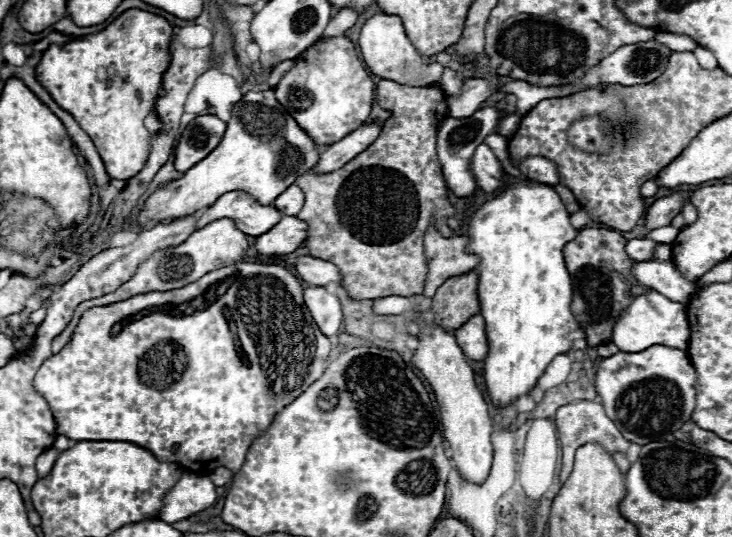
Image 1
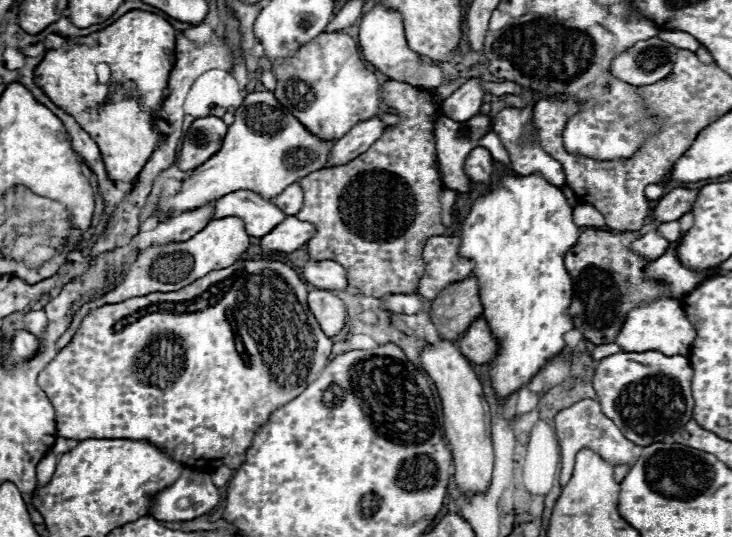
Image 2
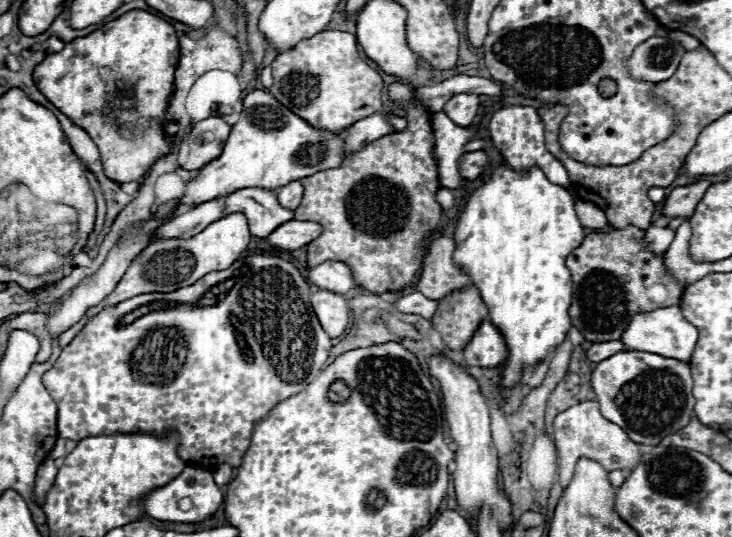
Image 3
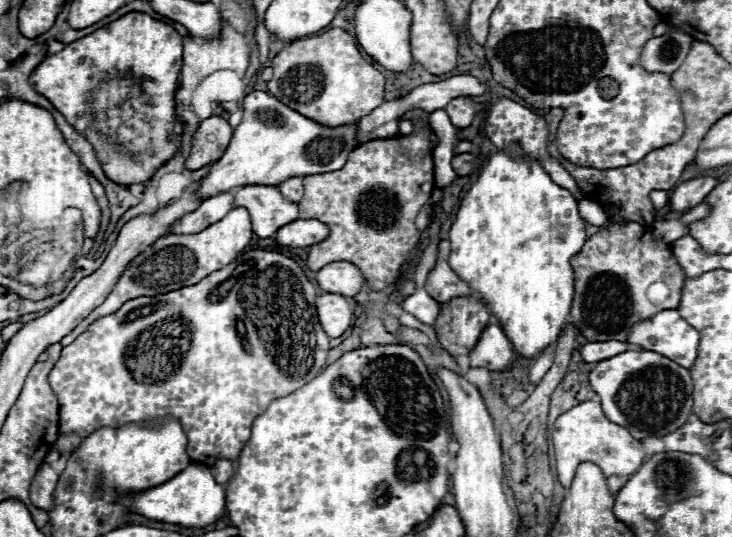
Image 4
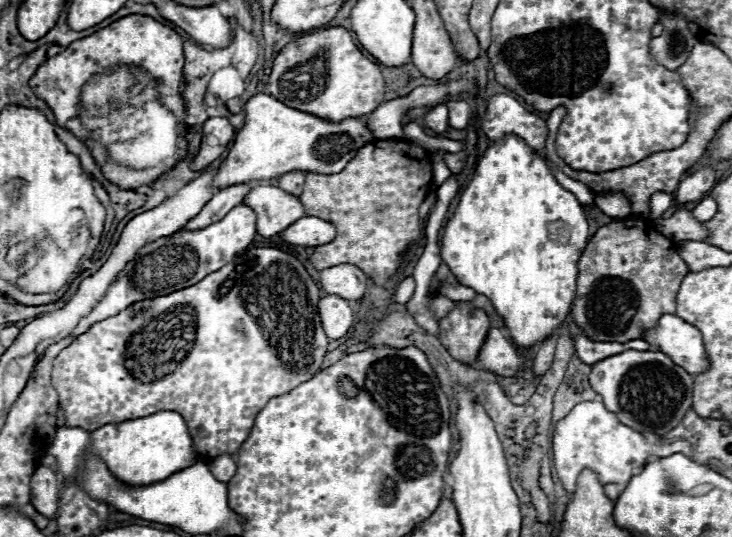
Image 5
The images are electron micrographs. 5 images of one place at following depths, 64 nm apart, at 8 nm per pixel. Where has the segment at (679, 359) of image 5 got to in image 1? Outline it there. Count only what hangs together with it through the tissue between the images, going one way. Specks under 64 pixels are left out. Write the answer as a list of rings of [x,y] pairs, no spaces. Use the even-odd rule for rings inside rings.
[[[648,290],[646,294],[636,296],[632,304],[624,308],[624,312],[620,312],[612,330],[612,342],[622,352],[642,352],[644,348],[650,348],[652,344],[664,344],[670,348],[686,350],[688,340],[690,340],[690,326],[688,326],[684,306],[668,300],[656,290]]]

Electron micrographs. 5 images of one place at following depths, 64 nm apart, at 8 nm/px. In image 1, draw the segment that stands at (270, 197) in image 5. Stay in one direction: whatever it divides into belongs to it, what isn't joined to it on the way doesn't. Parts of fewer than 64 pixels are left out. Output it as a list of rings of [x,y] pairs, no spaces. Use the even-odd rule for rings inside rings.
[[[226,192],[198,218],[196,228],[204,228],[204,224],[210,224],[212,220],[220,220],[224,216],[236,220],[236,228],[248,236],[260,236],[268,232],[268,228],[276,226],[282,218],[274,206],[260,206],[244,192]]]

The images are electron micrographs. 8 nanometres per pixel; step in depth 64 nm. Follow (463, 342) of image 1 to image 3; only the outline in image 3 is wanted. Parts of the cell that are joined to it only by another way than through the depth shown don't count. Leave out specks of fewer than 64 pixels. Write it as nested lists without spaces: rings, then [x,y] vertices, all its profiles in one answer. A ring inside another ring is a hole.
[[[484,320],[476,328],[474,336],[464,346],[462,352],[468,366],[482,366],[482,368],[494,368],[502,364],[508,356],[502,334],[488,320]]]

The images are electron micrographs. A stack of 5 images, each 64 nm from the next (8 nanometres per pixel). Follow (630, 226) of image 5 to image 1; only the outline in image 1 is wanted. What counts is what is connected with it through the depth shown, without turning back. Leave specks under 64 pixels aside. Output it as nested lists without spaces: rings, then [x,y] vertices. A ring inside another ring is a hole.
[[[584,228],[576,234],[574,240],[570,240],[564,246],[566,268],[574,280],[572,312],[576,316],[584,314],[584,324],[580,326],[586,332],[588,346],[592,348],[610,342],[618,314],[634,300],[634,296],[648,292],[648,288],[638,286],[634,278],[630,284],[630,270],[636,262],[628,258],[624,246],[626,246],[626,238],[618,230],[610,230],[610,228]],[[624,270],[626,270],[626,280],[624,280]]]

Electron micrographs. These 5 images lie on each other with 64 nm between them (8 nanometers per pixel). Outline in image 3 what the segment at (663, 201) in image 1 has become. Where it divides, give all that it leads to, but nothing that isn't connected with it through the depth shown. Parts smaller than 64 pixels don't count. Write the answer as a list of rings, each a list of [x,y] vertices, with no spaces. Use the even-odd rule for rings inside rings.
[[[696,182],[690,186],[674,188],[662,206],[662,216],[666,216],[666,218],[692,216],[696,204],[702,200],[708,186],[710,186],[710,182]]]

